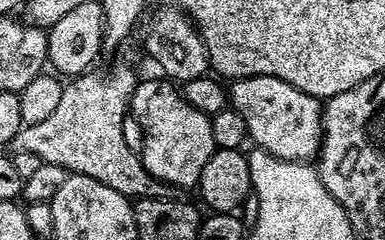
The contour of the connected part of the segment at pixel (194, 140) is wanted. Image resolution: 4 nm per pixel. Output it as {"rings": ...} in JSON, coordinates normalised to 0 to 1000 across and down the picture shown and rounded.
{"rings":[[[371,325],[338,413],[335,458],[364,504],[364,538],[374,538],[364,633],[369,683],[397,746],[413,746],[447,783],[512,783],[519,721],[530,721],[540,654],[551,654],[561,625],[545,483],[519,471],[519,454],[499,454],[449,342],[408,325]]]}

